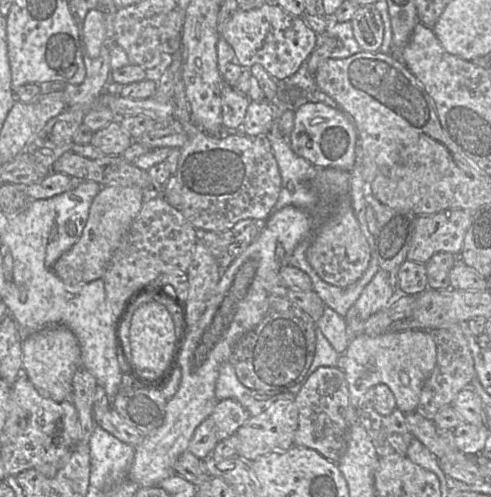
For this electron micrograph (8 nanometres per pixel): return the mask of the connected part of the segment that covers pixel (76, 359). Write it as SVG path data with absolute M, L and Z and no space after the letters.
M55 325L35 332L22 342L22 374L44 397L57 402L70 400L72 380L80 368L81 350L75 334L66 326Z

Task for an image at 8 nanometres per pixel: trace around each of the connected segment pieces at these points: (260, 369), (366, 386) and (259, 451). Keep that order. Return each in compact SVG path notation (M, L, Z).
M269 294L267 300L268 308L263 319L238 341L229 357L229 362L233 365L239 381L251 390L302 387L309 376L315 355L316 322L286 297Z
M386 331L377 336L362 334L352 338L347 349L341 354L337 367L339 367L345 374L345 378L348 384L350 403L356 410L354 424L357 422L358 418L357 411L362 407L363 396L370 388L378 384L385 384L392 391L396 399L396 409L400 410L404 414L415 411L424 383L431 375L433 369L435 368L436 362L437 348L431 331Z
M294 399L276 401L261 414L251 416L236 432L240 439L238 456L254 461L292 448L298 416Z

